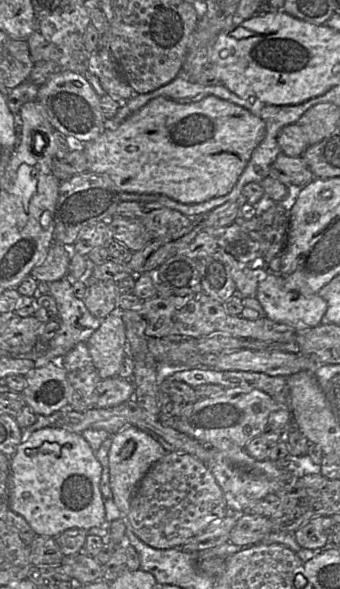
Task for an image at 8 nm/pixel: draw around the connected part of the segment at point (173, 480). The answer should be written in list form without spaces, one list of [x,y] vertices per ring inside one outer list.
[[[167,452],[143,476],[130,502],[126,521],[135,535],[156,549],[181,548],[211,522],[231,513],[209,468],[194,456]]]

